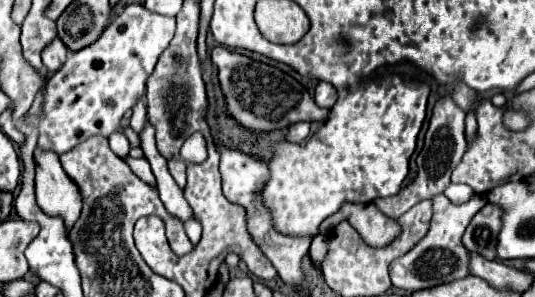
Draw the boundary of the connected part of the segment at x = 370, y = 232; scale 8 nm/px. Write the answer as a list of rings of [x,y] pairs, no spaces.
[[[344,204],[340,212],[322,222],[320,232],[330,232],[342,220],[348,220],[360,232],[368,246],[384,248],[392,240],[396,240],[396,236],[400,236],[400,224],[384,216],[374,204]]]

